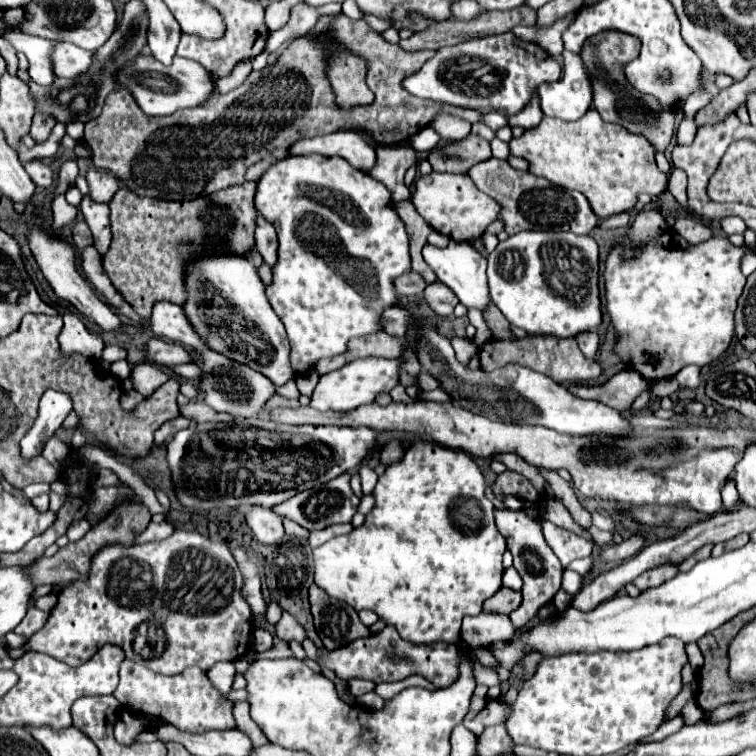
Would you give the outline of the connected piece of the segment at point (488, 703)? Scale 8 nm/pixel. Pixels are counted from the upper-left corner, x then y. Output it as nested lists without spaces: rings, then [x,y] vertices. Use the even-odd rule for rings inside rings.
[[[472,696],[470,702],[470,710],[464,718],[464,726],[472,732],[472,734],[482,734],[484,728],[488,726],[496,726],[506,722],[510,716],[510,706],[502,700],[492,700],[492,698],[478,698]]]

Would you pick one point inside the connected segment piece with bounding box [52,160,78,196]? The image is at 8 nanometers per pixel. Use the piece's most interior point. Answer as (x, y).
(68, 171)

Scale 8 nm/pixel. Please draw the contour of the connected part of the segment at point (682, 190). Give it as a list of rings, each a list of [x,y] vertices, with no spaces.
[[[678,168],[672,170],[668,190],[678,200],[682,209],[686,211],[688,209],[688,196],[686,196],[686,174],[684,174],[684,170],[678,170]]]

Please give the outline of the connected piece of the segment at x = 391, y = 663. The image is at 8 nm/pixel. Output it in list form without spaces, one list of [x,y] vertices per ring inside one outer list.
[[[386,626],[382,632],[372,634],[368,638],[360,638],[350,642],[348,646],[328,652],[322,656],[322,662],[326,668],[334,670],[340,678],[366,678],[372,682],[398,682],[412,674],[424,676],[428,682],[432,682],[436,688],[446,688],[458,680],[458,646],[456,644],[406,644],[406,640],[400,638],[398,630],[394,626]]]

